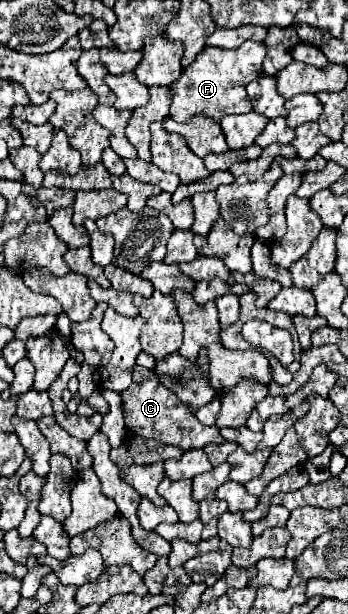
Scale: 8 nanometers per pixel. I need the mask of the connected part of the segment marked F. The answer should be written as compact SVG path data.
M245 41L241 47L233 51L205 47L197 55L197 59L187 69L183 69L179 81L175 81L169 87L173 97L171 117L179 123L187 123L191 117L203 115L219 123L225 115L249 113L253 107L251 99L247 97L245 85L249 85L251 81L255 81L255 77L259 77L259 73L263 73L261 63L265 59L265 51L267 47L263 41Z

